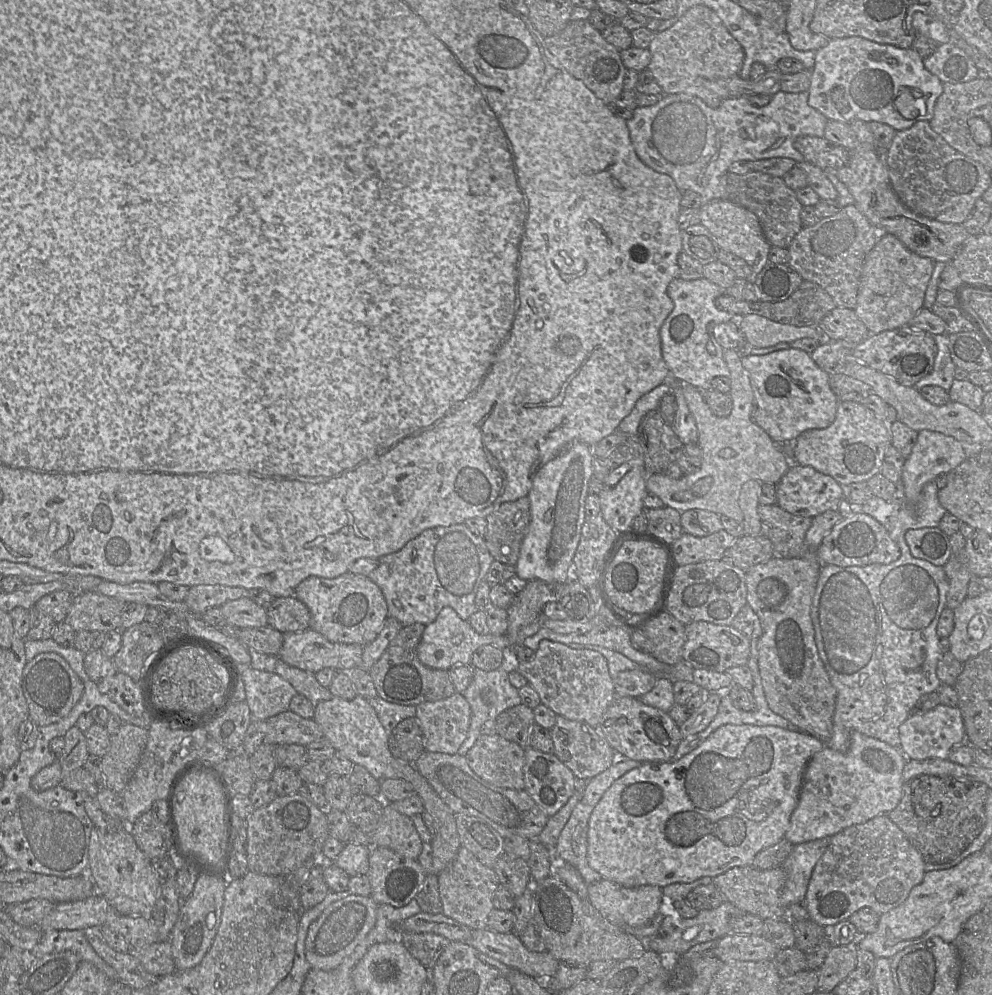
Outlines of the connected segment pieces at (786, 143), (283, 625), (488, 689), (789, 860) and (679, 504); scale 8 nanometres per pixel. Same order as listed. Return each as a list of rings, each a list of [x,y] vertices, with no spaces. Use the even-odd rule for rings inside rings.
[[[780,90],[765,106],[753,106],[748,96],[729,97],[717,108],[711,108],[694,95],[662,94],[654,105],[637,106],[633,110],[633,117],[626,122],[637,156],[654,171],[669,175],[680,191],[697,192],[702,205],[713,199],[727,199],[727,176],[733,162],[776,157],[791,158],[798,163],[806,162],[804,156],[793,146],[794,140],[799,136],[824,137],[828,121],[821,112],[808,104],[809,92],[789,93]]]
[[[293,595],[275,598],[266,612],[268,625],[281,633],[303,632],[310,627],[309,609]]]
[[[507,666],[492,671],[474,669],[473,679],[462,693],[471,708],[471,720],[467,737],[457,754],[464,756],[481,735],[480,728],[487,720],[516,705],[521,698],[509,681]]]
[[[830,837],[820,838],[798,845],[794,845],[781,866],[786,873],[786,881],[781,894],[781,905],[787,908],[789,905],[805,899],[812,871],[817,861],[822,857],[830,843]]]
[[[724,349],[723,356],[730,370],[730,395],[733,409],[729,416],[718,417],[713,414],[704,400],[702,391],[690,384],[682,384],[682,392],[698,429],[698,444],[702,451],[700,469],[678,479],[668,477],[666,474],[648,474],[646,488],[648,492],[657,495],[663,501],[664,507],[671,507],[680,513],[700,509],[725,515],[742,523],[744,534],[763,535],[762,523],[758,514],[762,483],[778,484],[790,468],[791,460],[781,446],[753,420],[754,392],[748,371],[743,367],[740,352],[734,349]],[[723,448],[732,448],[736,455],[730,459],[721,458],[719,452]],[[706,476],[713,478],[713,485],[704,497],[694,501],[676,500],[674,496],[676,492]]]

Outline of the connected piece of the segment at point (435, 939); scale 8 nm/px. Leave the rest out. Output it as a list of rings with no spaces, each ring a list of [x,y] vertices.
[[[400,932],[400,941],[423,966],[431,970],[450,941],[434,933]]]

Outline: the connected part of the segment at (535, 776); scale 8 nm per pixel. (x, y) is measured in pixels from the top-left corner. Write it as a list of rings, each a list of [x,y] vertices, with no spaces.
[[[525,748],[524,790],[551,817],[575,792],[575,776],[555,754]]]

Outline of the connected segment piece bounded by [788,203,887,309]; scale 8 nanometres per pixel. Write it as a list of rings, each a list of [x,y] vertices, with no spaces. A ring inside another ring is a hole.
[[[853,203],[841,208],[835,215],[821,219],[813,226],[803,227],[788,247],[789,265],[804,281],[816,283],[823,288],[833,298],[836,307],[855,309],[865,257],[886,234],[885,228],[873,225]]]

